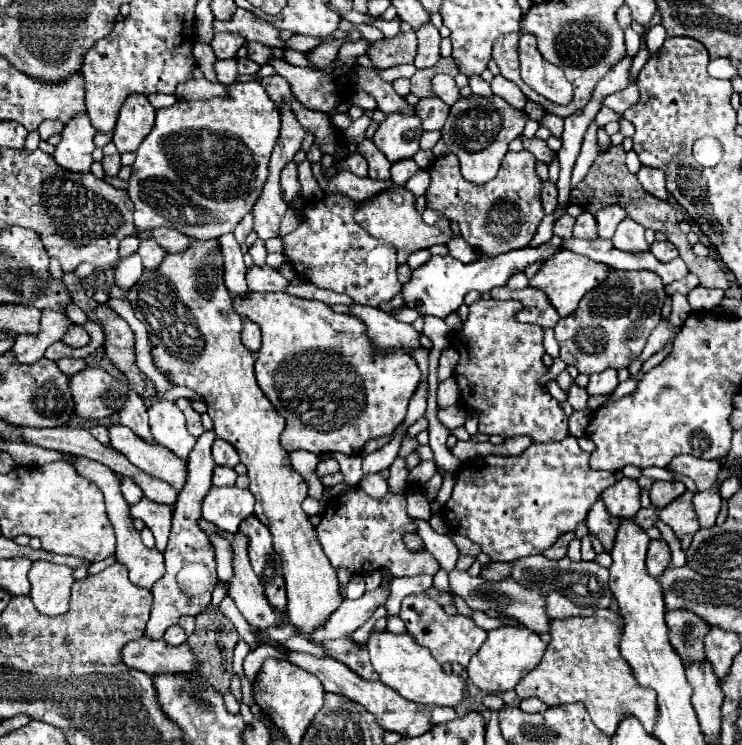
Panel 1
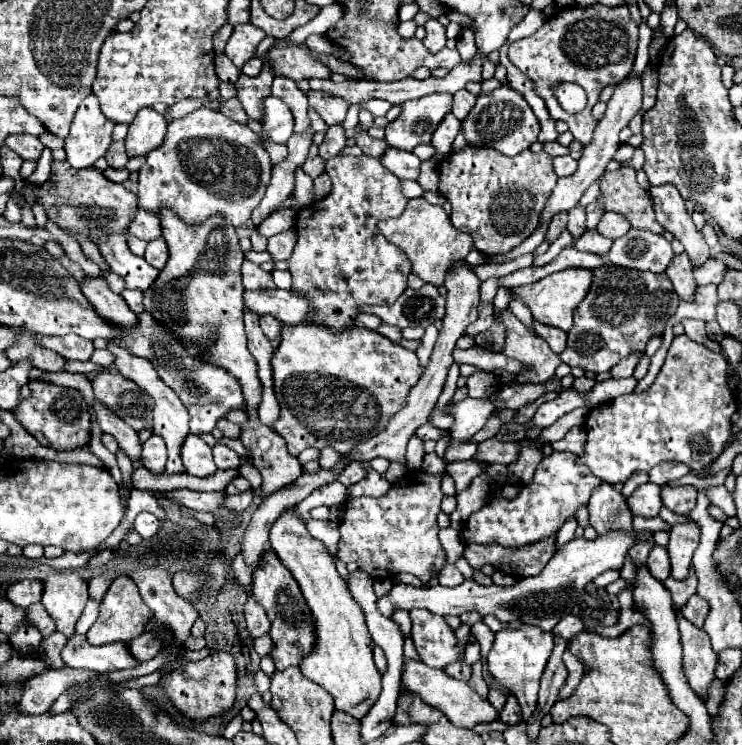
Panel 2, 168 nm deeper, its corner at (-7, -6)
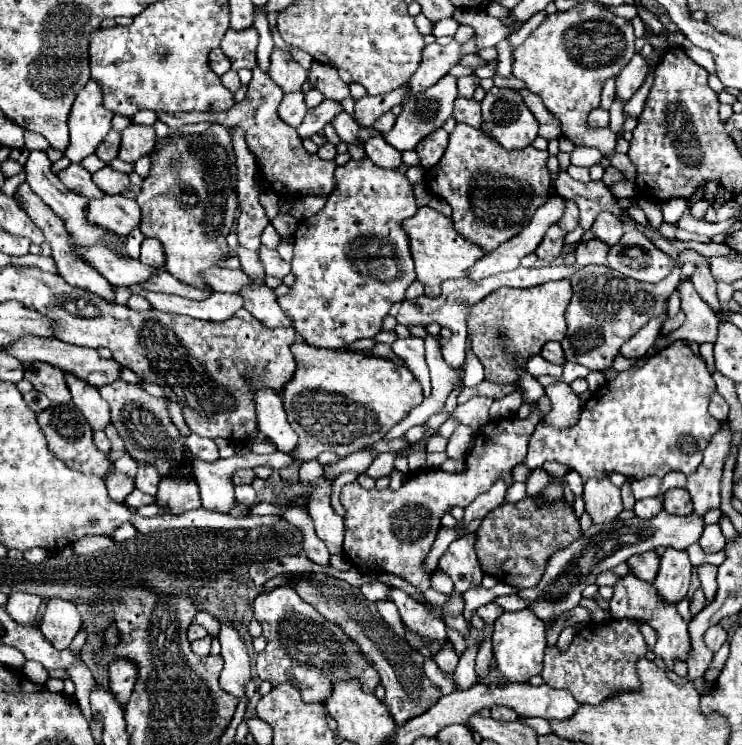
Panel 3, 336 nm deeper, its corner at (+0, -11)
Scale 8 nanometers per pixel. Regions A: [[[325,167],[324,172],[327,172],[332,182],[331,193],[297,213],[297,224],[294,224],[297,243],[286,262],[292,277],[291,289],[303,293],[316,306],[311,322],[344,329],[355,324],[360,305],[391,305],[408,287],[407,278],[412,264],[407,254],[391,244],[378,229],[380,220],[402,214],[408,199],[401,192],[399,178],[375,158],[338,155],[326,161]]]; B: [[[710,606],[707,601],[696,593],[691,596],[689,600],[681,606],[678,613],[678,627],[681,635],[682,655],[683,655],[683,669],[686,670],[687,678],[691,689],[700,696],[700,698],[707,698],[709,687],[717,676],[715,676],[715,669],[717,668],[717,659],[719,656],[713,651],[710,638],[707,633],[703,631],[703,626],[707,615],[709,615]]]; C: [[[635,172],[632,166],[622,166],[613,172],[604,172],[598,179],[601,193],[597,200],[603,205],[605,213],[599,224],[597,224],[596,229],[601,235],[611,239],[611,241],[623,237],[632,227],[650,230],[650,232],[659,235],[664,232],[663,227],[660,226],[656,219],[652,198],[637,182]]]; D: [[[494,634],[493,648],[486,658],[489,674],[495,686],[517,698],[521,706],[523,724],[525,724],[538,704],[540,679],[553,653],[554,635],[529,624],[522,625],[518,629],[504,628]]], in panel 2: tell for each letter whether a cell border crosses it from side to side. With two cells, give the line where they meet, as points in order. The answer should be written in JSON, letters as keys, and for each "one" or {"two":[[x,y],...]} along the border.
{"A":"one","B":{"two":[[679,613],[696,627],[702,629]]},"C":{"two":[[605,212],[614,211],[621,213],[632,226]]},"D":"one"}

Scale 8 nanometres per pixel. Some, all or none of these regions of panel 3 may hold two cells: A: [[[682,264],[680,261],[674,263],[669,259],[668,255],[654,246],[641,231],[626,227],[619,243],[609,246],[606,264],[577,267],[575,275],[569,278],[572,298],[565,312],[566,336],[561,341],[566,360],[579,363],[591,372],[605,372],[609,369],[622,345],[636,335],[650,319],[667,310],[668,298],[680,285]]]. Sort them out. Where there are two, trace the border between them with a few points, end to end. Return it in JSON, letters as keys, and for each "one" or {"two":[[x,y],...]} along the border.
{"A":{"two":[[674,263],[672,269],[657,282],[645,282],[630,278],[604,264]]}}

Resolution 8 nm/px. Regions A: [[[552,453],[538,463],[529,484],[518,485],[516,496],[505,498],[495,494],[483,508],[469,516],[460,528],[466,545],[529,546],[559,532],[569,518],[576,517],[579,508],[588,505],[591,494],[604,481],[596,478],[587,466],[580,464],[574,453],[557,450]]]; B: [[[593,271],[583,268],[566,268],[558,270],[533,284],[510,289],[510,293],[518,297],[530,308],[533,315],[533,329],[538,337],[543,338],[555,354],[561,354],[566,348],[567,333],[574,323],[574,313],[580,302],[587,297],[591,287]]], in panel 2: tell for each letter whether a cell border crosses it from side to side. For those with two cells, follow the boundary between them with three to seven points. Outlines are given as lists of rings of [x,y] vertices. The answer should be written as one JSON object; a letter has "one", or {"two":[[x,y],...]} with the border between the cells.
{"A":"one","B":{"two":[[534,319],[544,324],[558,327],[566,333]]}}

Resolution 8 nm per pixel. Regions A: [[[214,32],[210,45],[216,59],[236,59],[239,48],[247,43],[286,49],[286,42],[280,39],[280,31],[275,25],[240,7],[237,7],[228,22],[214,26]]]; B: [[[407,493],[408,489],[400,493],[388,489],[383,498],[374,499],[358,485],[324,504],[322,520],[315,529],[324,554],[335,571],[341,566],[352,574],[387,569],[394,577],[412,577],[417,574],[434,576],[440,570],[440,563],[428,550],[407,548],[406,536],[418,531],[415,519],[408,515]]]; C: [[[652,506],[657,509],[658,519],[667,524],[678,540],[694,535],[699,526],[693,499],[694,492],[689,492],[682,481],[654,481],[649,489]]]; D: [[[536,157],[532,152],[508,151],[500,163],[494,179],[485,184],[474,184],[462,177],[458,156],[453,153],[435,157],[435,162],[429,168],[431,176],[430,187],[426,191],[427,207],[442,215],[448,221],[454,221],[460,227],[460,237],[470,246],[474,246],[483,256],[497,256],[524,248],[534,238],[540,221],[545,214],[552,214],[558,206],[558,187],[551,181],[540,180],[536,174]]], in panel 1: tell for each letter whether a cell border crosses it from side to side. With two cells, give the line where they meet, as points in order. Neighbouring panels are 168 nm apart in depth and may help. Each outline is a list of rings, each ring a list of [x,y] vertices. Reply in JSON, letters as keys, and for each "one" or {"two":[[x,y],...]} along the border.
{"A":{"two":[[215,33],[233,31],[238,33],[247,42]]},"B":"one","C":{"two":[[686,488],[678,497],[658,510]]},"D":{"two":[[543,182],[540,190],[540,201],[544,214]]}}

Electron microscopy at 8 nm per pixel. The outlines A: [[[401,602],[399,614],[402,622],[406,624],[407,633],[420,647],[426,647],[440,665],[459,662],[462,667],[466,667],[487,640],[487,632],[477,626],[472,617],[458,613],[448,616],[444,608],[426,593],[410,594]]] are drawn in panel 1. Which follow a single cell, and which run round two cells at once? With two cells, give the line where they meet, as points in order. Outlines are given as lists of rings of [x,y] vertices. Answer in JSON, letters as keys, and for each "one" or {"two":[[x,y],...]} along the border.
{"A":"one"}

